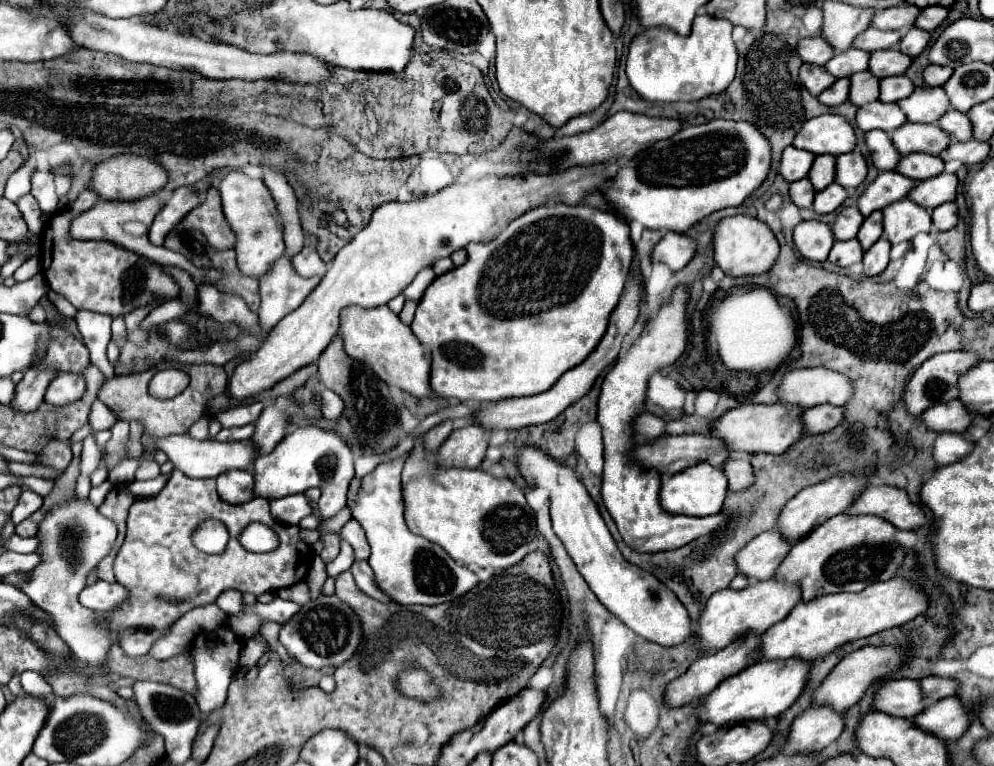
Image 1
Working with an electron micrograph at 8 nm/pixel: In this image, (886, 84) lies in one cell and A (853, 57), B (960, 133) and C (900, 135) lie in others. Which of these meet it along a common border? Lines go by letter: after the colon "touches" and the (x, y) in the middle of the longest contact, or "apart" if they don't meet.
A: apart
B: apart
C: apart

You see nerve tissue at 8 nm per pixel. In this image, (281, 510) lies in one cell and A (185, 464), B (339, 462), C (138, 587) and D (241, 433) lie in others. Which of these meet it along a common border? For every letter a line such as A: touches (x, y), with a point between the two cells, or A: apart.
A: apart
B: touches (286, 496)
C: touches (277, 519)
D: apart

